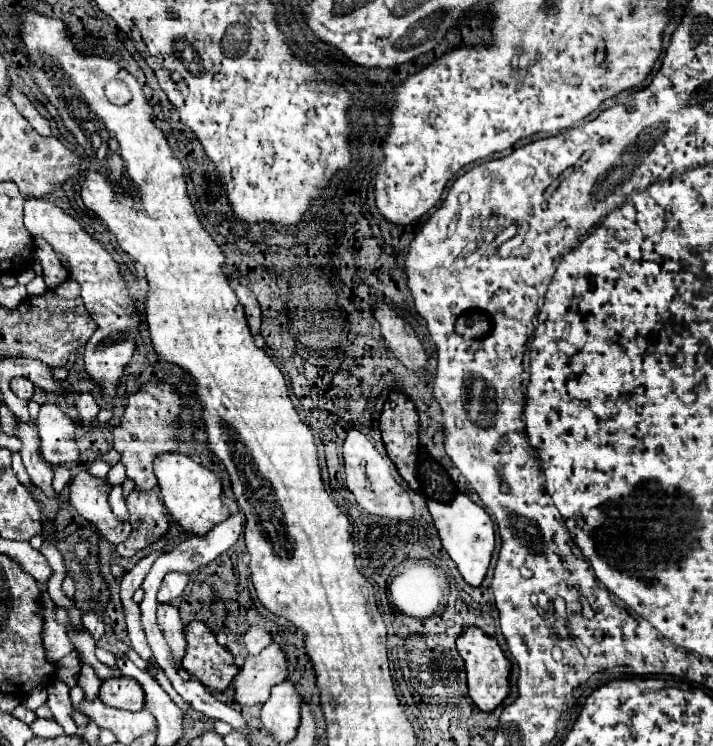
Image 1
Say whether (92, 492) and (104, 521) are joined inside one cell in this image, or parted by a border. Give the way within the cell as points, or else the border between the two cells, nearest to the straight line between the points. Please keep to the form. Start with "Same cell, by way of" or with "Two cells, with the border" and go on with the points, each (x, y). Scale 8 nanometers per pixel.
Same cell, by way of (94, 509)

